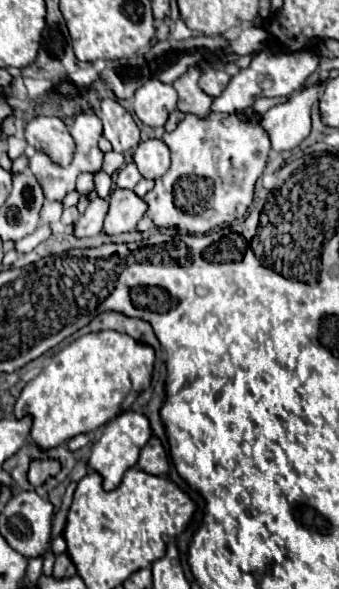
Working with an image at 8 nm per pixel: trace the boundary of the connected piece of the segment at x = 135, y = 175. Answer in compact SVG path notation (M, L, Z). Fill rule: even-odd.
M130 162L130 164L126 164L124 168L120 168L118 178L116 178L116 186L118 186L118 188L134 188L140 180L142 180L142 174L140 174L138 168L134 166L134 162Z

